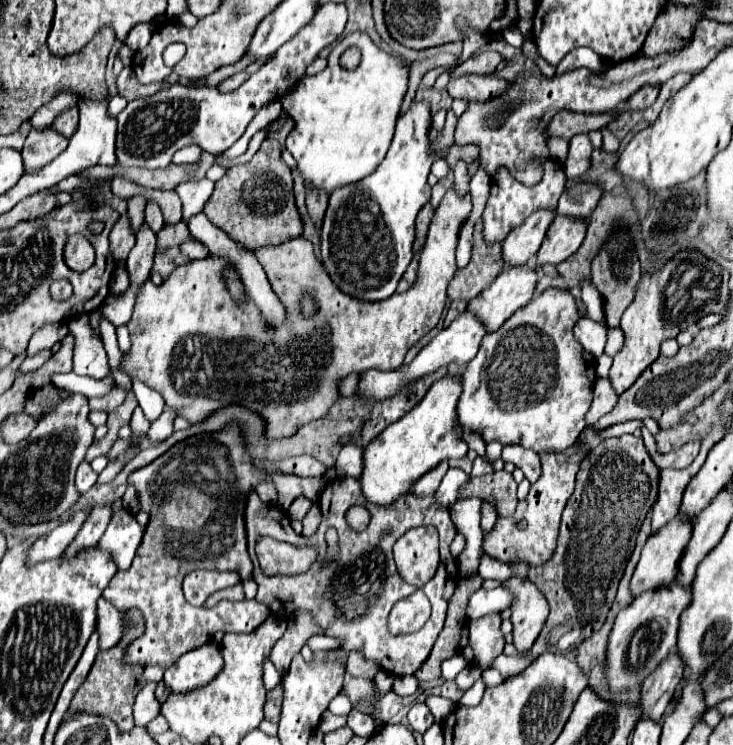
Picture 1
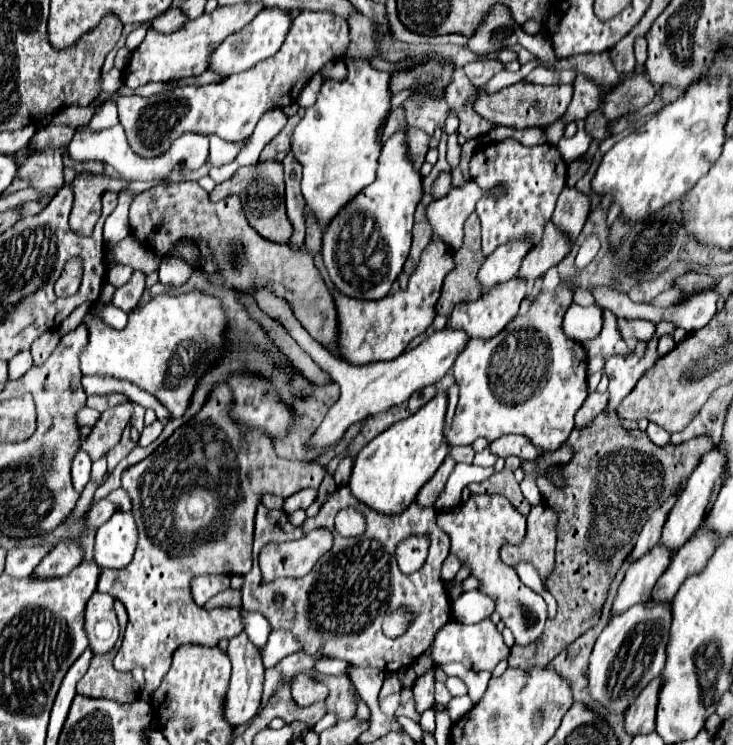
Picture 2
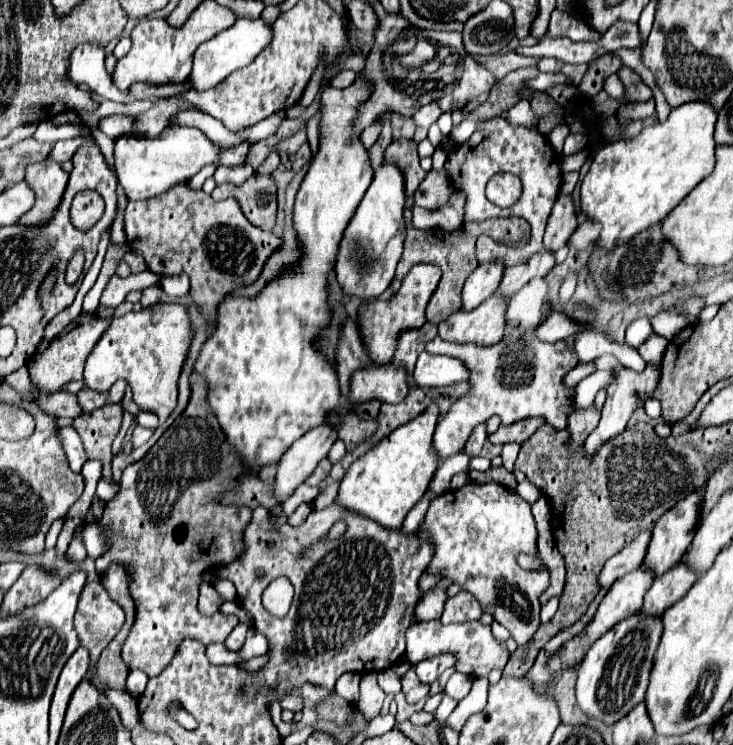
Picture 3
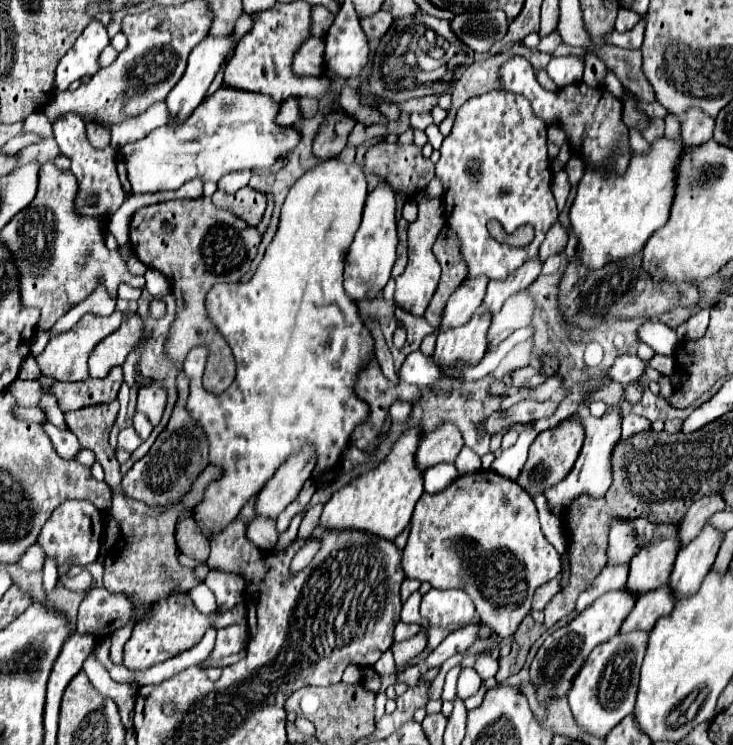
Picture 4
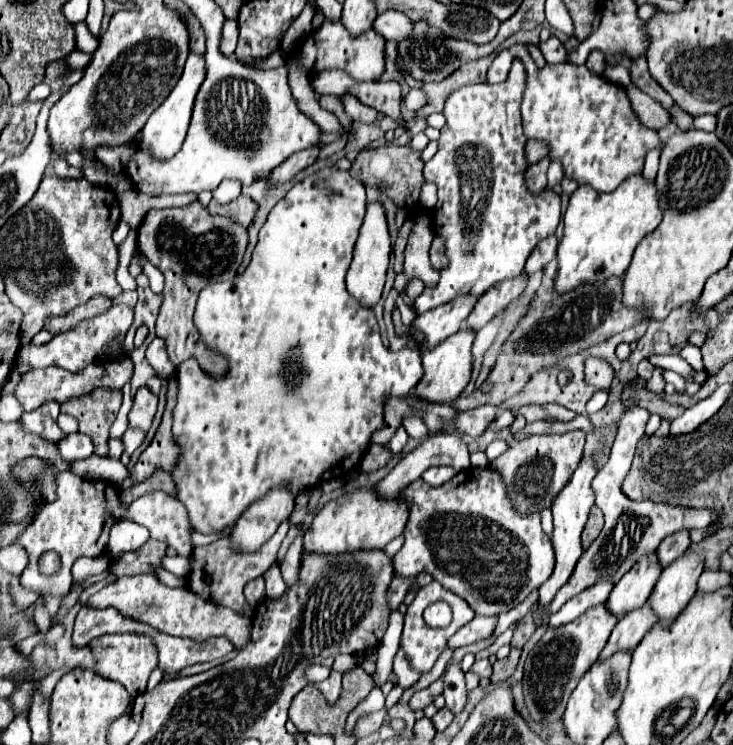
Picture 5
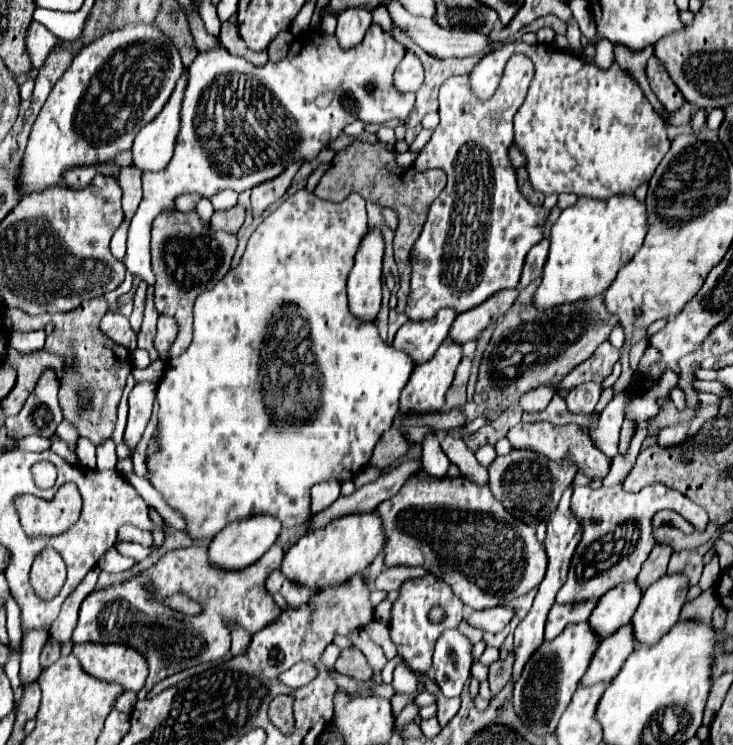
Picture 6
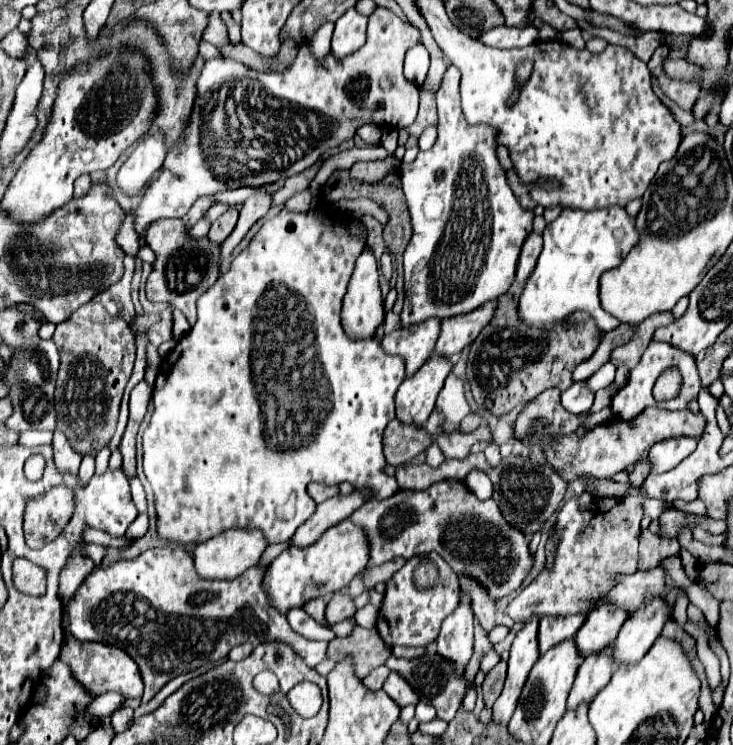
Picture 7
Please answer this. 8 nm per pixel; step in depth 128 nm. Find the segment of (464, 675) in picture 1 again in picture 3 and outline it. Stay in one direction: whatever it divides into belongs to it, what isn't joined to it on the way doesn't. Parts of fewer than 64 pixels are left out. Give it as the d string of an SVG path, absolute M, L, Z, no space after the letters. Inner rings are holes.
M454 672L454 674L450 676L444 692L446 692L450 698L454 698L454 700L462 700L464 696L468 696L470 688L472 688L472 678L468 678L468 676L460 674L460 672Z

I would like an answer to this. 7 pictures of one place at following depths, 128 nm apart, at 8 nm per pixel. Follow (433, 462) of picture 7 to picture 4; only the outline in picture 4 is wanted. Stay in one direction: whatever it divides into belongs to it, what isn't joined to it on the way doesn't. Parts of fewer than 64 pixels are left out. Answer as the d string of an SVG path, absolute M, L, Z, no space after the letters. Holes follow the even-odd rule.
M396 402L392 408L390 408L390 416L394 422L404 422L410 418L410 412L412 412L412 406L406 402ZM436 464L436 466L430 466L424 472L424 490L426 492L440 492L452 480L456 480L456 476L458 476L458 472L456 472L454 464Z

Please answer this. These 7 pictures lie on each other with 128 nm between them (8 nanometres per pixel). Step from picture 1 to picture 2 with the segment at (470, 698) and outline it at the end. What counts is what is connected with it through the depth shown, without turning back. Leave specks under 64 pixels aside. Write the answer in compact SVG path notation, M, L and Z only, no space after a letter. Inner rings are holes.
M460 696L460 698L450 698L450 702L446 704L446 712L448 712L448 716L450 716L450 720L452 722L456 722L456 720L460 720L470 708L472 708L474 704L472 704L472 700L468 698L468 696Z

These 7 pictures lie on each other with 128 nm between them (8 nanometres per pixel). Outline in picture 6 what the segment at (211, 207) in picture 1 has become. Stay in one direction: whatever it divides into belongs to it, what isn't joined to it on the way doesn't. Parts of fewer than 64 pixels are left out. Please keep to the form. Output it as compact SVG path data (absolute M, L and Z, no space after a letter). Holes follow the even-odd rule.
M236 204L236 206L230 208L230 210L214 212L212 222L210 222L210 228L212 228L212 230L224 230L224 232L236 234L238 228L242 226L242 222L244 222L244 208Z

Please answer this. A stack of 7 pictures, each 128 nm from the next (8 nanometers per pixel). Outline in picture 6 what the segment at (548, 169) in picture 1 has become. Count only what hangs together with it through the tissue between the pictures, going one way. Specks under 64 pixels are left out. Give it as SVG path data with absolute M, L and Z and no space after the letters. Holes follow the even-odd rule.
M516 54L508 60L502 82L492 100L474 100L466 76L450 76L440 88L440 124L434 130L428 144L420 150L412 168L424 172L430 168L442 168L448 174L448 184L442 194L428 208L428 216L422 234L410 252L410 294L406 304L406 316L410 320L428 320L442 308L466 312L500 290L516 288L522 273L524 256L528 248L542 240L542 226L548 212L542 206L532 206L516 186L516 172L508 160L508 146L512 144L512 118L522 106L528 86L534 76L532 60Z

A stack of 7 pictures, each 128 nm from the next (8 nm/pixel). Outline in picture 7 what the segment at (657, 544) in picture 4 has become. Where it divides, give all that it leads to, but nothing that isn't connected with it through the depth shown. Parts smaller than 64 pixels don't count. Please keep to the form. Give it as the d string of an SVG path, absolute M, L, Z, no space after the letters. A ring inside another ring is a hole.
M600 606L586 616L586 622L574 636L576 650L582 658L604 650L618 636L618 630L628 620L628 614L616 606Z

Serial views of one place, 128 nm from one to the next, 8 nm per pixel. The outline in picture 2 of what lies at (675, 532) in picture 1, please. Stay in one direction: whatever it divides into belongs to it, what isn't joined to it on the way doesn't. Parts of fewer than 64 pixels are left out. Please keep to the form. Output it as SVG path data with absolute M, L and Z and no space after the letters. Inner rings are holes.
M656 544L648 556L642 556L640 560L632 562L622 584L618 586L614 604L612 604L612 614L620 614L628 610L634 604L644 604L644 600L650 600L652 586L660 578L660 574L668 568L672 560L672 552L666 550L662 544Z

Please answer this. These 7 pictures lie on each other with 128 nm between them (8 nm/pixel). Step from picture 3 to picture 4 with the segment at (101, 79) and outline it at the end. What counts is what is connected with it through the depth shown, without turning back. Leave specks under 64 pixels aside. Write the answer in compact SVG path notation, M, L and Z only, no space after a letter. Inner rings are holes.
M90 20L76 44L60 60L54 76L54 94L66 90L74 80L98 70L98 54L108 46L110 38L100 20Z

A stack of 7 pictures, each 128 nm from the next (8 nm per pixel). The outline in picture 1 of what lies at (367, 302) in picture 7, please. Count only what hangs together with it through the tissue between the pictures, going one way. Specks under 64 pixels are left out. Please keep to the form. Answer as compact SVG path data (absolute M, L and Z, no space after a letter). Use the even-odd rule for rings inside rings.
M414 102L412 108L410 108L404 116L398 118L398 124L396 124L396 132L394 132L390 150L388 150L386 158L382 160L382 164L378 166L378 170L376 170L372 176L368 176L368 178L364 178L364 180L360 180L360 182L356 182L356 184L352 184L352 186L338 188L338 190L332 192L332 196L330 196L330 204L328 204L324 222L322 222L322 264L324 264L326 272L330 274L330 278L336 282L336 286L338 286L344 294L348 294L348 296L352 296L352 298L358 298L358 300L370 300L370 302L378 302L378 300L390 298L390 296L394 294L394 290L396 290L396 286L398 286L398 282L400 282L400 278L402 278L406 266L408 266L410 260L412 260L414 220L416 220L418 210L430 200L430 184L426 182L426 178L428 178L428 174L430 174L432 162L434 162L436 158L444 158L446 152L448 152L448 150L440 150L440 152L428 156L428 152L430 152L430 144L428 144L428 128L430 128L430 108L428 108L428 102Z

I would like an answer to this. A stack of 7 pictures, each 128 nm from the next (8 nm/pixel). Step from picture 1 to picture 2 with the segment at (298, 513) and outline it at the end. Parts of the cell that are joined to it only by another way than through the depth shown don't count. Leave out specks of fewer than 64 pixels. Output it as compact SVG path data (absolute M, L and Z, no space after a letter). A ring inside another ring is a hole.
M302 490L302 492L296 492L294 496L286 498L286 502L284 502L284 512L286 512L286 514L292 514L292 512L298 510L298 508L304 508L304 510L306 510L306 508L316 500L316 496L318 496L316 490Z

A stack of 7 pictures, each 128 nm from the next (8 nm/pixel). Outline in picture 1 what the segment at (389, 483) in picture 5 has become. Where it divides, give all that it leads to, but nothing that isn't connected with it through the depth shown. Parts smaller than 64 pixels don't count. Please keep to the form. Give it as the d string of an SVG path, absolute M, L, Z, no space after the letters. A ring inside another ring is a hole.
M546 288L540 296L534 296L524 308L512 314L500 330L486 334L478 354L462 372L462 396L458 400L458 422L462 428L478 432L486 444L498 440L500 444L522 444L534 452L562 452L570 448L586 428L584 414L590 408L596 380L594 356L588 354L572 336L572 326L578 316L580 314L570 290Z

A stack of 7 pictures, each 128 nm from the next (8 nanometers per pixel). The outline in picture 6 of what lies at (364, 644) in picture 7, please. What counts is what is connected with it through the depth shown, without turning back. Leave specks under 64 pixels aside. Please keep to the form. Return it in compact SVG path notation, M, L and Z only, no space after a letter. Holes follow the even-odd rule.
M350 646L350 648L344 648L336 660L336 670L342 672L342 674L350 674L358 680L368 680L368 676L372 676L372 668L370 664L366 662L364 654L360 648L356 646Z

